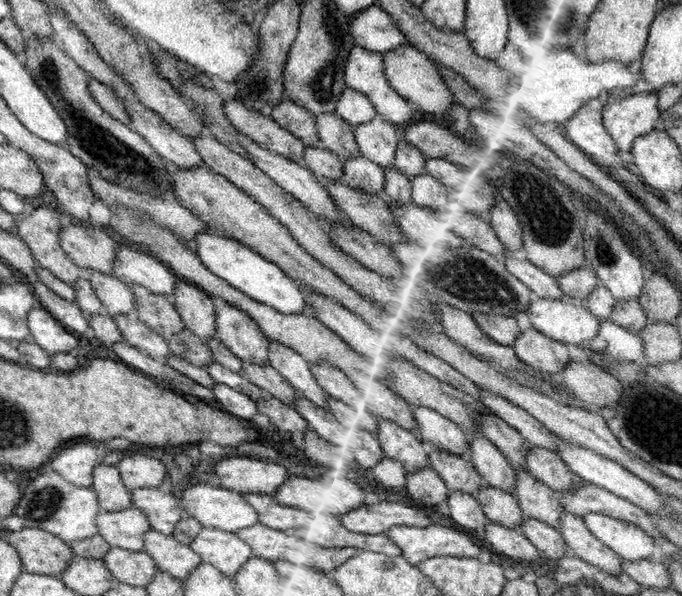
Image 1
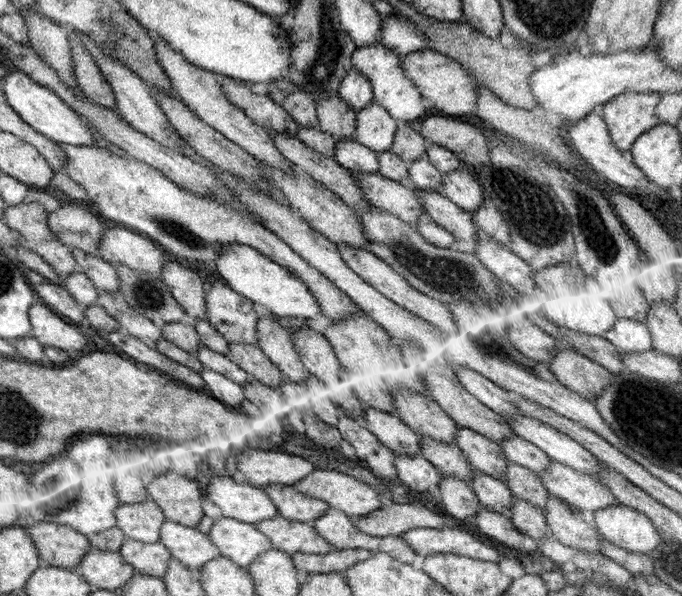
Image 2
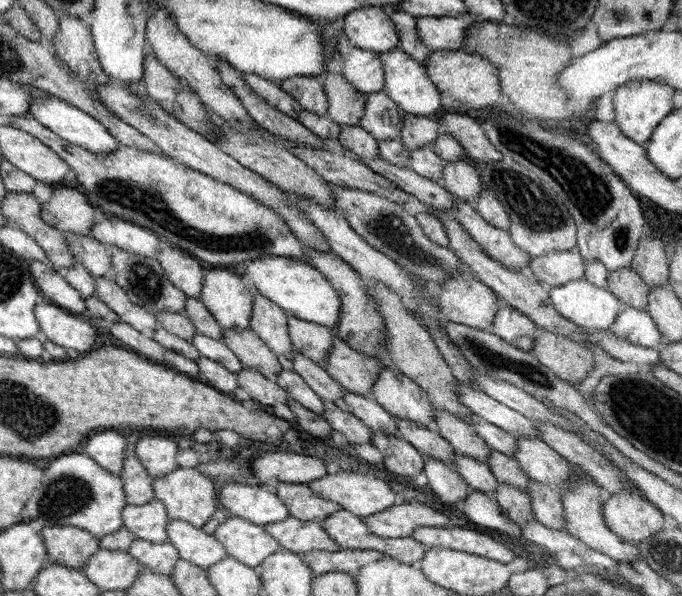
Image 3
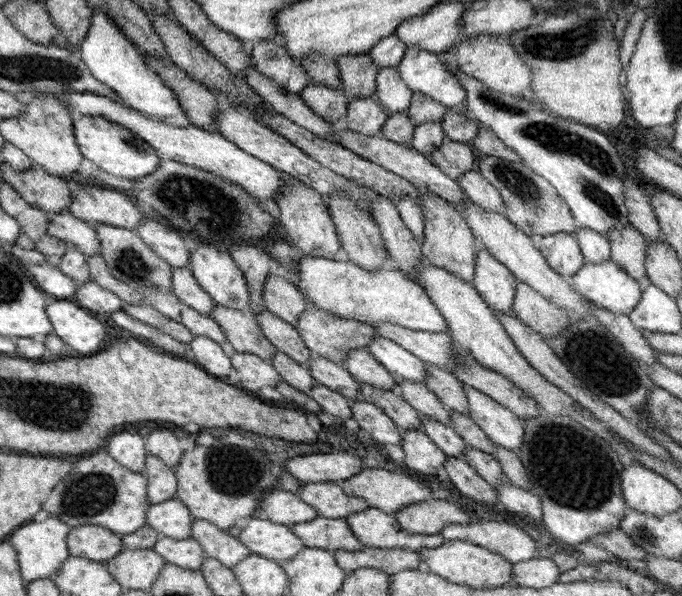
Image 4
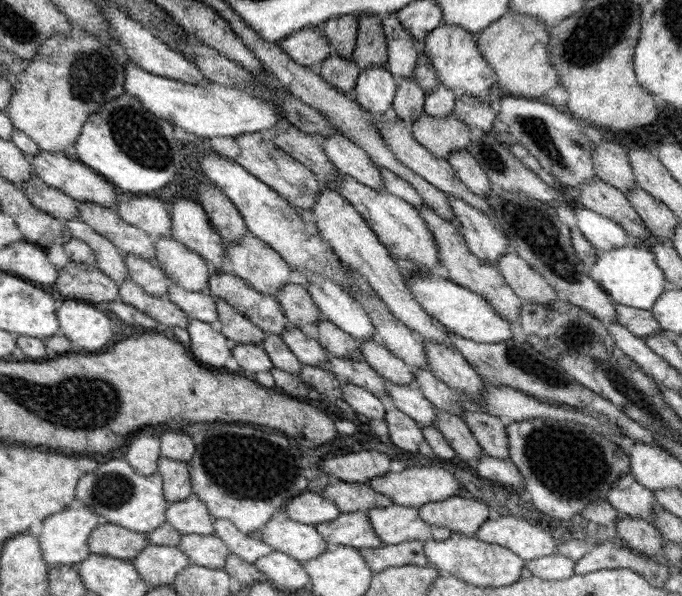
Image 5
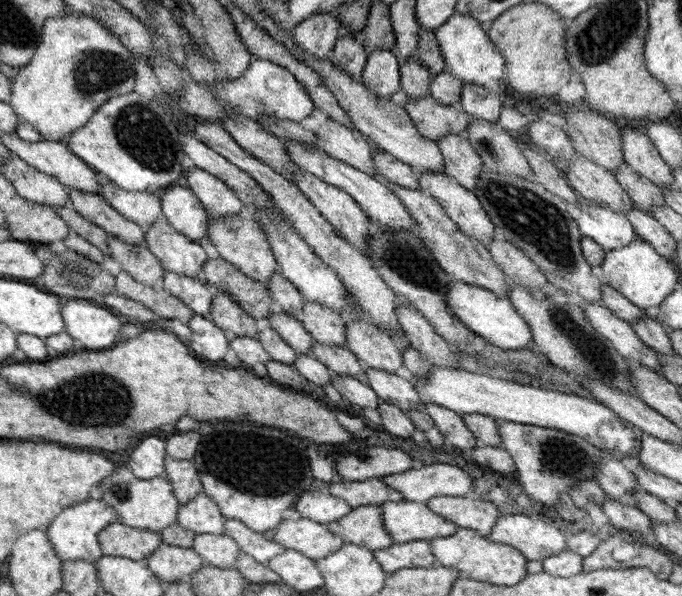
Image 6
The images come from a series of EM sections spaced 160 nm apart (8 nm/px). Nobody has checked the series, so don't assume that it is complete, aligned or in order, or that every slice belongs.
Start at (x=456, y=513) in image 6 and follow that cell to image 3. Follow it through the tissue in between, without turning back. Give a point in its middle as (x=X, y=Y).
(x=405, y=518)

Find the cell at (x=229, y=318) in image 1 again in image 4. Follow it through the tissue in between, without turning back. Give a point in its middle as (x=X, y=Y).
(x=217, y=273)

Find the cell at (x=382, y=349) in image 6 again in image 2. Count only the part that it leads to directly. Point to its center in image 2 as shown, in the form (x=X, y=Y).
(x=486, y=456)

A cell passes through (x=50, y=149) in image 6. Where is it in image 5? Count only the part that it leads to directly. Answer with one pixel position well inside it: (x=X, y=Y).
(x=56, y=169)

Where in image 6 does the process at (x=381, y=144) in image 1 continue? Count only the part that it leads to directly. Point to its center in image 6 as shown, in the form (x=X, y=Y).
(x=403, y=13)

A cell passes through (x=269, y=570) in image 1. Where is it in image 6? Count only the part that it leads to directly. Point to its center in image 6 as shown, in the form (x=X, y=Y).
(x=352, y=575)

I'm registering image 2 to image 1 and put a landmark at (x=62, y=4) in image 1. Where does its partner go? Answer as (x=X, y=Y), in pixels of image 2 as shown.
(x=60, y=0)

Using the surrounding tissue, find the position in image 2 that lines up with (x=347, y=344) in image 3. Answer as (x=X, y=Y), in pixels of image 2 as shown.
(x=343, y=345)

